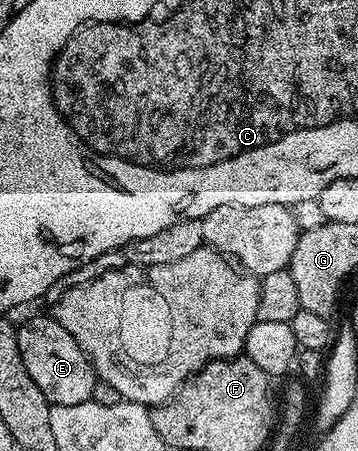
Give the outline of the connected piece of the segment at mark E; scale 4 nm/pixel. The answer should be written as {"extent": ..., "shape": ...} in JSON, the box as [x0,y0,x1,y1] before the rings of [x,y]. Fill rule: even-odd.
{"extent":[17,314,98,406],"shape":[[[51,314],[36,315],[23,324],[17,326],[18,353],[22,353],[22,365],[26,365],[26,373],[34,380],[34,385],[42,389],[42,393],[48,398],[51,406],[78,405],[91,400],[92,390],[98,382],[96,373],[92,369],[92,363],[78,349],[78,341],[54,321]]]}

